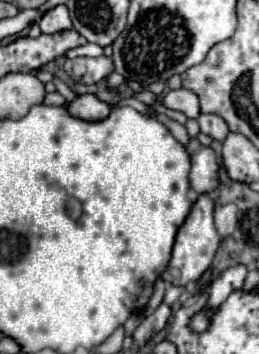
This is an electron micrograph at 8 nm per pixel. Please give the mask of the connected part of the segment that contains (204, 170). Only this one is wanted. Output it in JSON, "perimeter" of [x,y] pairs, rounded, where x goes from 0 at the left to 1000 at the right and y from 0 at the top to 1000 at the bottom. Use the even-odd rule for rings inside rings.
{"perimeter":[[[737,390],[722,424],[737,435],[737,486],[730,486],[737,531],[761,548],[830,537],[846,525],[846,463],[822,418],[768,407],[761,390]]]}

